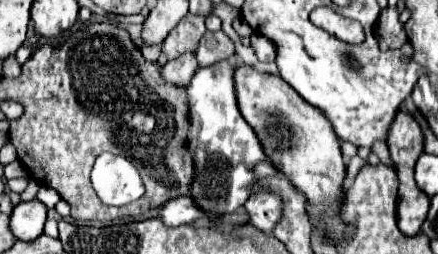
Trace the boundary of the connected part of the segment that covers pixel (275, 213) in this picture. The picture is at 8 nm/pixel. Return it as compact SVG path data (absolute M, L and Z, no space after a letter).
M255 193L245 203L251 223L263 233L271 233L281 219L281 199L275 193Z

